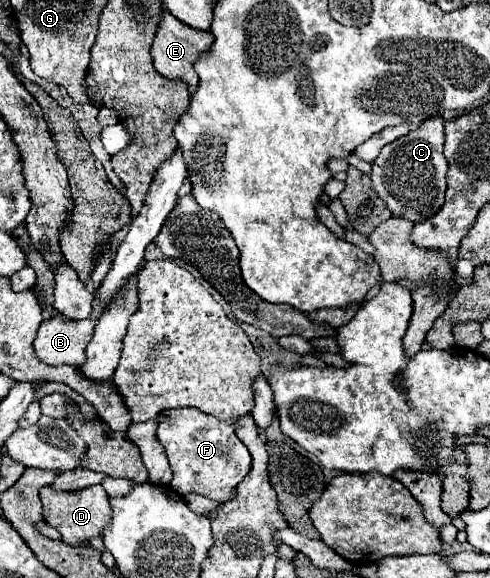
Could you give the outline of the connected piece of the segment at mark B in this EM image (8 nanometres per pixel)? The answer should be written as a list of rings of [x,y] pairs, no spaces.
[[[62,315],[46,317],[34,341],[36,357],[46,365],[82,365],[86,359],[84,349],[94,333],[94,323],[92,317],[84,321],[66,319]]]

